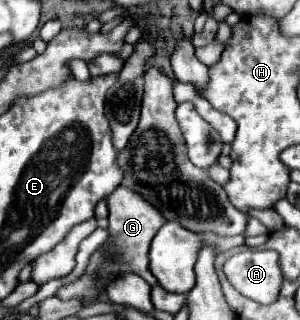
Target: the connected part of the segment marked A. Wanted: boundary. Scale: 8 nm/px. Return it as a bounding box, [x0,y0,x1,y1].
[224,250,282,304]

